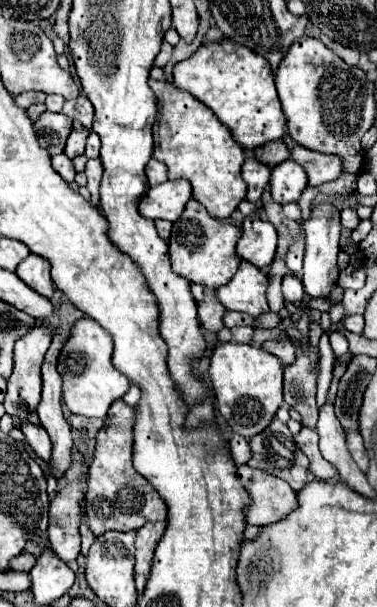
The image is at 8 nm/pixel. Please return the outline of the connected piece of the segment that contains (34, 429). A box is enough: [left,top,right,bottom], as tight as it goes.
[21,421,53,463]

